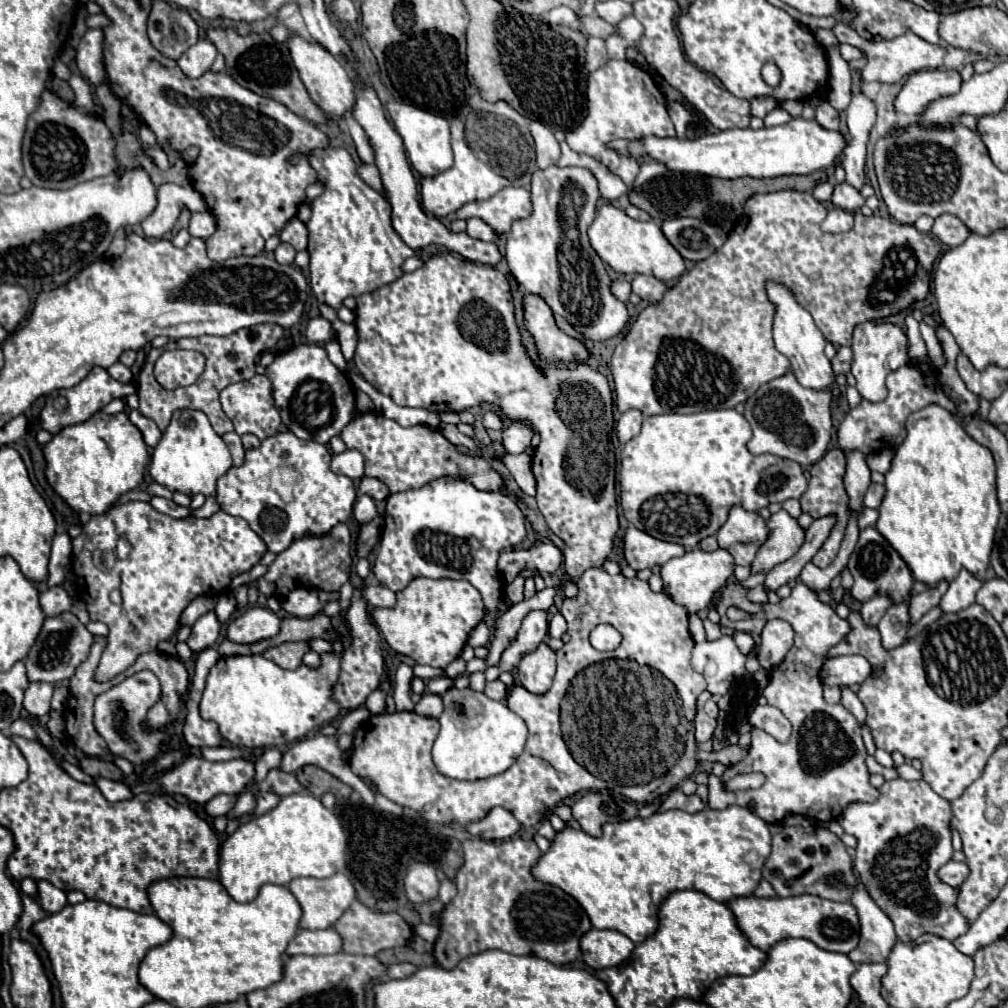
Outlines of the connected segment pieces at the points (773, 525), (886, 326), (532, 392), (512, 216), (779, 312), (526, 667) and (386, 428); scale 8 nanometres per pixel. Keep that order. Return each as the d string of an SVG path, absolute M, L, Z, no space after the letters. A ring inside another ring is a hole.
M785 509L773 513L767 519L767 527L769 527L769 537L761 545L761 551L757 553L757 559L751 565L753 573L769 571L769 567L775 567L777 563L783 563L785 559L793 557L803 545L805 529Z
M865 321L859 323L853 331L853 363L851 363L851 373L857 379L857 391L865 401L883 401L887 395L885 379L889 373L897 371L899 367L909 363L909 339L901 327L895 323L885 323L885 321Z
M443 251L443 253L439 253L439 255L433 255L433 257L429 257L417 271L413 271L413 273L405 273L405 275L401 275L399 279L395 279L393 283L387 283L387 285L381 285L379 289L375 289L375 291L371 291L371 293L363 293L363 295L359 295L357 297L357 309L355 309L355 315L357 315L357 319L355 319L355 327L357 327L357 335L359 335L359 343L357 343L357 349L355 349L355 367L361 371L361 375L377 389L377 391L381 391L381 393L385 393L385 395L389 395L389 397L393 397L393 401L397 403L397 405L407 405L407 407L423 407L423 409L427 409L427 411L437 411L437 413L441 413L441 411L463 411L463 409L469 409L469 407L475 407L475 405L479 405L479 403L493 403L493 405L497 405L497 409L499 409L499 413L503 413L503 415L507 415L509 419L513 419L513 421L527 421L539 435L541 435L541 443L539 443L539 449L535 449L535 455L533 455L533 459L531 459L531 467L533 467L533 473L535 473L535 477L537 477L537 495L535 495L535 499L537 499L537 507L539 507L539 511L543 513L543 517L547 519L547 525L551 527L551 531L555 533L555 535L559 535L563 541L565 541L565 549L563 549L563 555L565 555L565 571L573 577L573 581L577 581L579 577L581 577L581 573L585 571L585 569L589 569L589 567L601 567L601 563L607 559L607 555L611 553L611 547L613 547L613 537L615 537L615 531L619 529L619 519L617 519L617 501L615 501L615 453L613 453L613 443L611 443L611 435L613 435L613 401L611 401L611 389L609 389L609 383L607 383L607 377L605 375L601 375L599 371L595 371L595 369L591 369L591 367L587 367L585 363L571 363L569 367L565 367L565 365L561 365L561 367L537 367L537 365L533 365L527 357L525 357L525 347L523 347L523 343L521 343L521 335L519 335L519 331L517 331L517 325L515 325L515 311L513 311L513 301L511 301L513 297L511 297L511 291L509 291L509 283L507 283L507 279L505 279L505 275L503 273L499 273L497 269L493 269L493 267L489 267L489 265L479 265L479 263L471 263L471 261L467 261L467 259L461 259L459 255L455 255L455 253L449 253L449 251ZM463 329L477 329L477 333L481 333L481 329L487 329L487 337L485 337L485 341L487 341L487 345L483 345L483 339L481 339L481 343L475 343L475 341L471 341L471 339L467 339L465 335L463 335Z
M505 187L505 191L499 191L497 195L493 195L493 199L465 203L459 211L455 211L455 217L465 221L471 217L479 217L487 225L491 225L497 237L501 237L503 233L509 231L513 221L525 219L529 211L531 211L529 189Z
M767 281L765 283L765 291L767 291L769 301L775 305L775 315L773 315L775 349L779 353L783 353L791 361L791 369L793 369L793 375L797 377L797 381L803 387L809 387L809 389L825 389L825 387L829 387L833 391L833 395L839 395L839 387L835 383L835 375L831 371L831 363L829 363L829 359L823 353L827 341L821 335L821 331L817 329L817 325L813 323L811 313L797 303L793 291L789 287L785 287L783 283Z
M543 641L535 651L523 655L517 665L519 683L533 693L545 693L555 675L555 651Z
M369 411L357 415L349 427L341 433L347 449L357 449L365 457L365 475L377 477L383 481L391 493L409 491L423 487L425 483L441 477L441 475L465 475L477 489L499 489L503 479L497 471L489 467L489 463L481 457L459 455L455 445L451 445L439 429L431 429L425 425L401 427L397 421L387 419L377 411Z

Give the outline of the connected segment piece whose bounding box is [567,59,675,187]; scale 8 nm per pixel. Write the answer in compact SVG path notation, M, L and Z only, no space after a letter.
M611 59L605 67L589 73L587 79L587 113L581 125L567 135L567 143L573 151L585 153L603 163L611 173L623 179L625 185L633 185L641 163L631 155L621 155L609 147L615 139L639 141L643 137L673 137L675 127L667 113L667 103L661 89L655 85L651 75L637 63L627 59Z

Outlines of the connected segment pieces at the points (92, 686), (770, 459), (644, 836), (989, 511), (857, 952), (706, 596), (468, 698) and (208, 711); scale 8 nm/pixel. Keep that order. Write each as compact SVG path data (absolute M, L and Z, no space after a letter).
M99 635L93 637L93 645L91 645L91 651L89 651L89 657L77 667L75 675L73 675L71 681L69 681L69 701L67 701L67 709L65 709L67 735L69 735L69 739L73 741L73 745L75 745L77 749L81 749L81 751L83 751L85 755L89 755L89 757L103 757L103 755L109 753L109 749L107 749L103 737L101 737L99 733L95 733L95 727L93 727L93 701L95 701L95 697L97 697L99 693L107 691L109 687L113 687L115 683L119 683L119 681L125 677L125 675L119 675L119 677L115 677L115 679L111 679L111 681L105 681L105 683L95 681L95 667L97 667L99 657L101 657L101 653L103 653L103 649L105 649L105 643L107 643L105 637L99 637Z
M735 409L701 411L693 415L655 415L643 421L641 433L625 443L621 453L621 507L625 519L645 531L641 521L641 503L651 497L667 493L697 495L703 499L709 511L707 525L687 525L689 545L699 539L715 535L725 523L733 505L741 505L747 511L759 511L771 503L783 503L787 499L801 499L807 491L801 465L789 459L777 459L773 455L751 455L745 443L751 439L751 427Z
M731 805L727 809L721 809L721 811L713 811L713 809L703 809L699 813L687 813L687 811L679 811L679 809L669 809L669 811L661 811L661 813L653 813L651 817L633 817L629 821L621 821L621 823L605 823L603 825L603 835L601 837L591 837L587 835L585 831L577 831L577 829L571 829L571 827L565 827L563 831L557 831L553 841L551 841L551 847L547 853L543 853L537 863L531 867L531 875L545 883L545 885L553 885L553 887L559 887L561 891L565 891L567 895L571 895L583 909L585 913L589 915L591 919L591 925L595 929L613 929L613 931L619 931L623 935L627 935L635 945L645 941L649 935L655 933L657 929L657 905L673 891L679 891L679 889L697 889L701 893L705 893L707 897L715 899L715 901L721 901L725 903L727 899L731 897L737 897L737 895L751 895L761 879L761 867L765 863L765 859L769 857L771 853L771 833L769 833L769 825L759 819L757 815L753 815L749 809L743 809L743 807L737 807L737 805Z
M931 403L907 417L907 437L897 447L891 469L885 473L885 489L887 493L879 507L875 527L905 559L917 581L925 581L933 587L941 579L951 581L961 569L973 575L987 569L995 527L1001 515L995 491L995 461L987 447L965 433L951 411Z
M861 881L853 885L849 901L857 909L861 925L859 945L849 953L849 959L853 963L885 963L893 943L897 941L891 919L869 897Z
M693 549L687 551L683 557L671 559L661 567L661 579L663 579L663 591L679 605L687 607L689 613L697 613L699 609L705 609L711 605L715 593L727 583L727 579L733 573L733 557L725 549L717 551L703 551Z
M451 687L443 695L443 705L445 711L439 717L441 731L433 745L433 763L445 777L463 781L487 779L507 771L521 755L527 741L527 727L505 703L493 701L477 691L459 695L459 689Z
M337 633L331 641L331 651L321 653L319 667L301 663L289 671L261 655L221 657L207 675L199 707L201 717L215 721L223 739L235 747L267 749L297 743L339 715L341 707L331 699L329 689L339 675L341 653L343 639Z

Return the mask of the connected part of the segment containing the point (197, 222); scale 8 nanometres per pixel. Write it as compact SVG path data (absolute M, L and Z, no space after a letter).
M209 211L203 213L193 213L191 221L189 221L189 233L191 237L199 237L199 239L207 239L215 233L215 219Z

